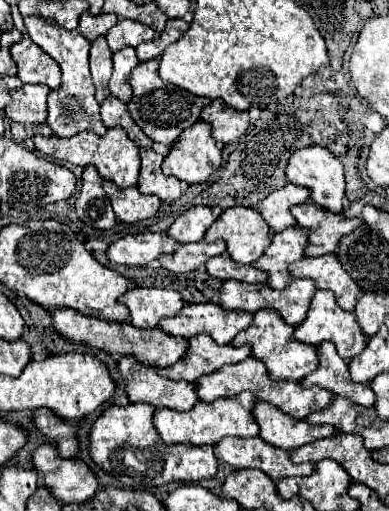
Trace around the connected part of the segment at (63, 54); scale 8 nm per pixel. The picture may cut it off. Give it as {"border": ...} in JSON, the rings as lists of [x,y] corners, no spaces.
{"border":[[[24,18],[30,38],[48,54],[52,56],[60,70],[62,70],[62,84],[58,90],[52,90],[48,94],[48,118],[46,124],[52,128],[54,136],[74,136],[82,130],[94,132],[98,136],[106,134],[106,128],[100,122],[100,106],[94,100],[94,84],[88,70],[88,52],[90,42],[78,32],[78,30],[62,30],[60,26],[48,26],[48,22],[42,22],[42,18]]]}

